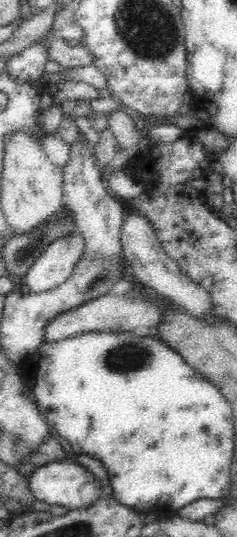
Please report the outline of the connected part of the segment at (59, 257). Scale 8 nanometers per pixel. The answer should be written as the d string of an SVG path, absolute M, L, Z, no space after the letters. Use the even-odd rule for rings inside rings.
M78 231L67 238L51 242L37 256L23 278L23 283L29 289L28 293L48 291L67 282L80 262L85 250L84 244L85 240Z

